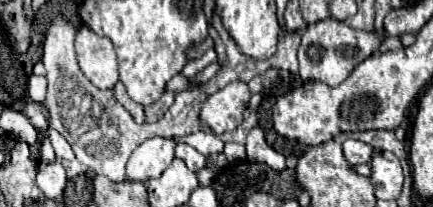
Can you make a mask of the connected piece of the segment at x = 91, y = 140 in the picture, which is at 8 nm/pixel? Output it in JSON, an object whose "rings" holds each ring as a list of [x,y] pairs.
{"rings":[[[56,17],[48,27],[44,41],[42,63],[48,69],[48,95],[46,109],[50,111],[50,127],[66,137],[76,153],[76,159],[84,163],[92,173],[104,175],[110,181],[126,179],[126,163],[134,149],[154,135],[168,135],[166,123],[142,123],[138,125],[132,115],[116,101],[112,91],[96,89],[80,71],[74,53],[74,27],[64,17]]]}

